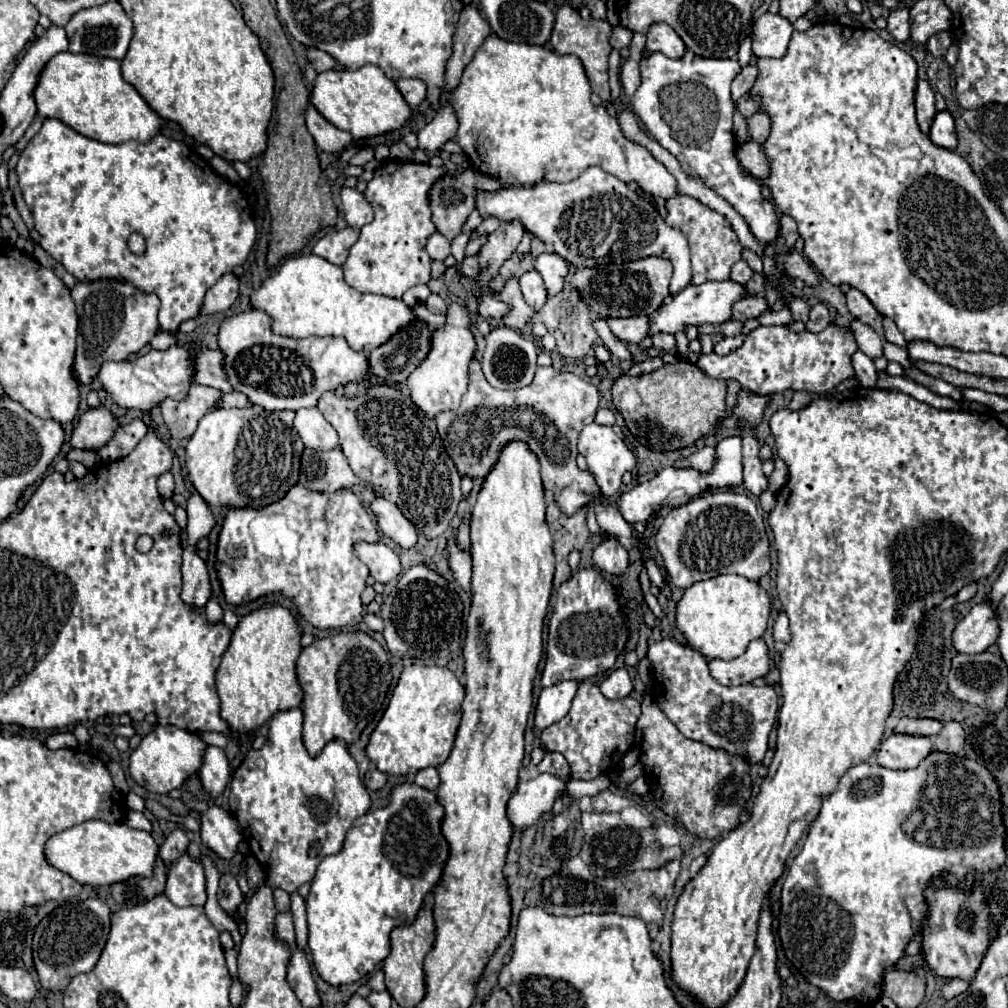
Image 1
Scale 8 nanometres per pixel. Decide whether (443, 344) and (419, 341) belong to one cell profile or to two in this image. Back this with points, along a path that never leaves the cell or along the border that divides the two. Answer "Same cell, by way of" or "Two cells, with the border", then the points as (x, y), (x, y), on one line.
Two cells, with the border (404, 386), (404, 383), (407, 381), (407, 378), (423, 363), (423, 360), (427, 359), (427, 356), (431, 351), (431, 340), (434, 339), (434, 330)

